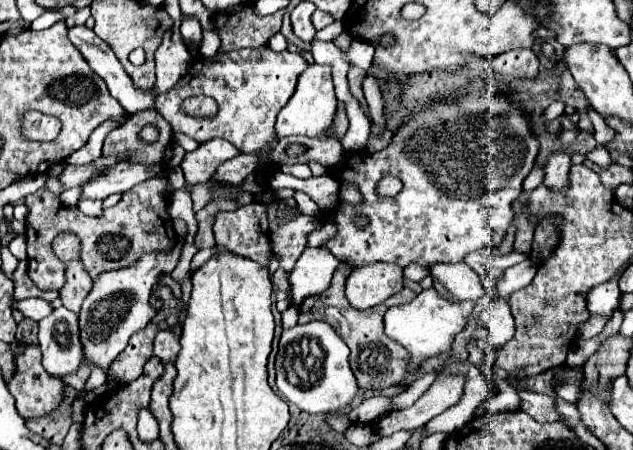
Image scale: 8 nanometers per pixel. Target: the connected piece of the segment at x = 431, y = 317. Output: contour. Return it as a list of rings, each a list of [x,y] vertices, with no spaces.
[[[430,287],[430,289],[424,289],[412,303],[390,307],[386,311],[386,317],[384,317],[386,335],[394,337],[412,355],[410,357],[410,369],[412,369],[412,373],[408,375],[406,385],[414,381],[414,377],[416,377],[416,365],[420,365],[428,357],[434,357],[434,355],[444,353],[444,351],[450,349],[456,333],[460,333],[466,327],[472,309],[474,307],[470,307],[468,303],[456,303],[456,301],[444,299],[434,287]]]

